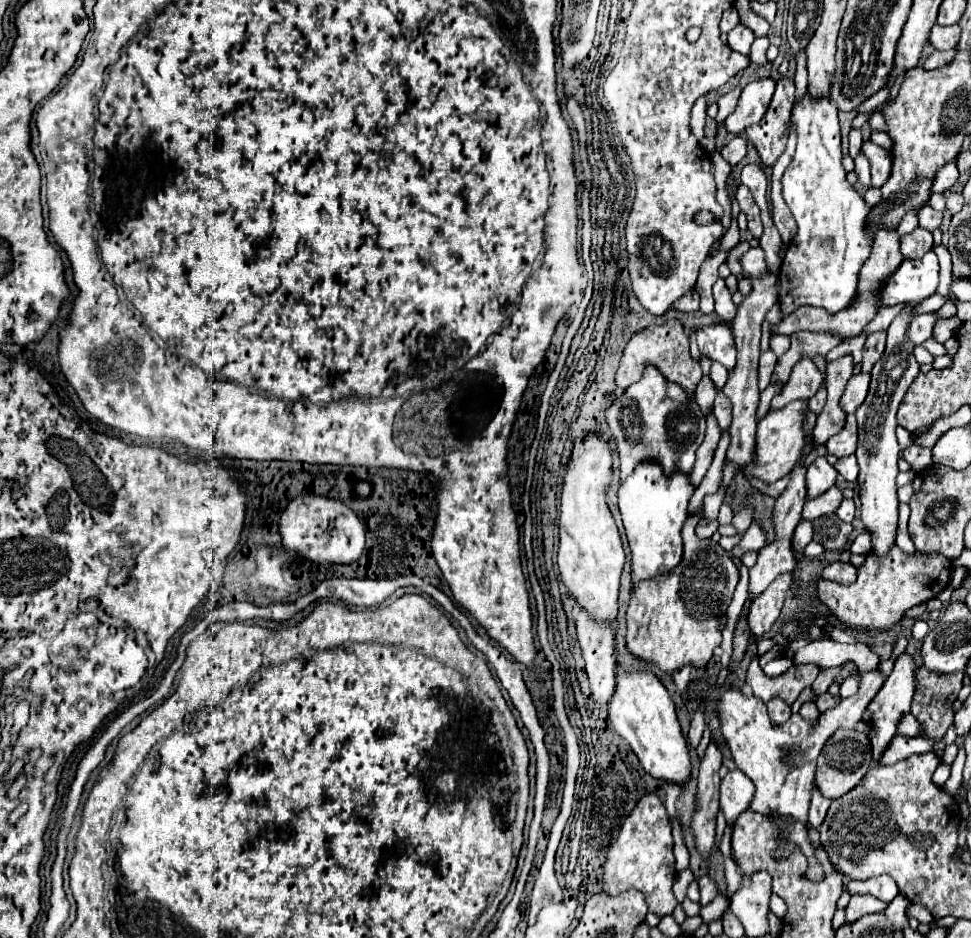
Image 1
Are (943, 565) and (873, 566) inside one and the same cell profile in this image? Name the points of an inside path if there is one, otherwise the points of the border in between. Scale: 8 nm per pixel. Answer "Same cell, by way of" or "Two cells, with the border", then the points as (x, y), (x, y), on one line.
Same cell, by way of (930, 566), (893, 575), (882, 564)

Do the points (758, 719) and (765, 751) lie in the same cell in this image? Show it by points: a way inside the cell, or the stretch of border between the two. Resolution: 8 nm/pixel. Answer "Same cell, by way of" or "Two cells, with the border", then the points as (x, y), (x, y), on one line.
Same cell, by way of (755, 735)

